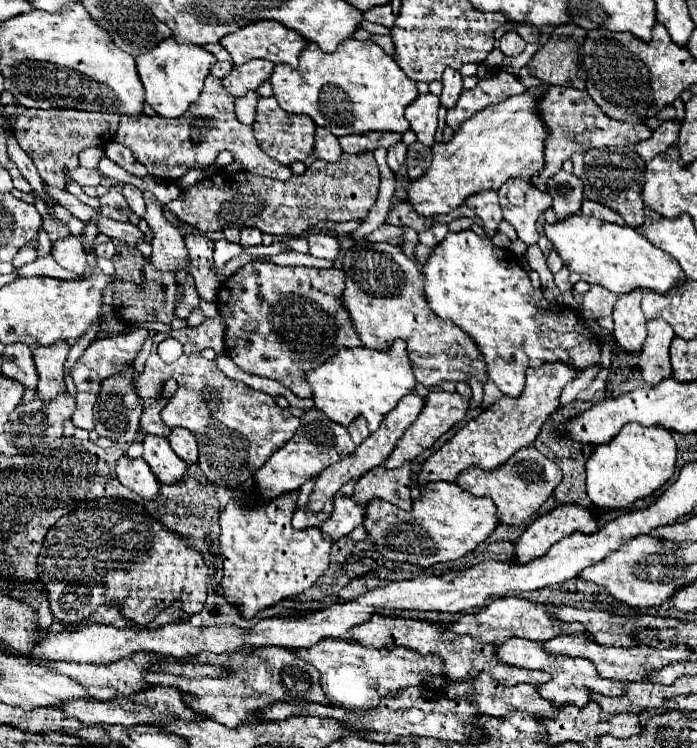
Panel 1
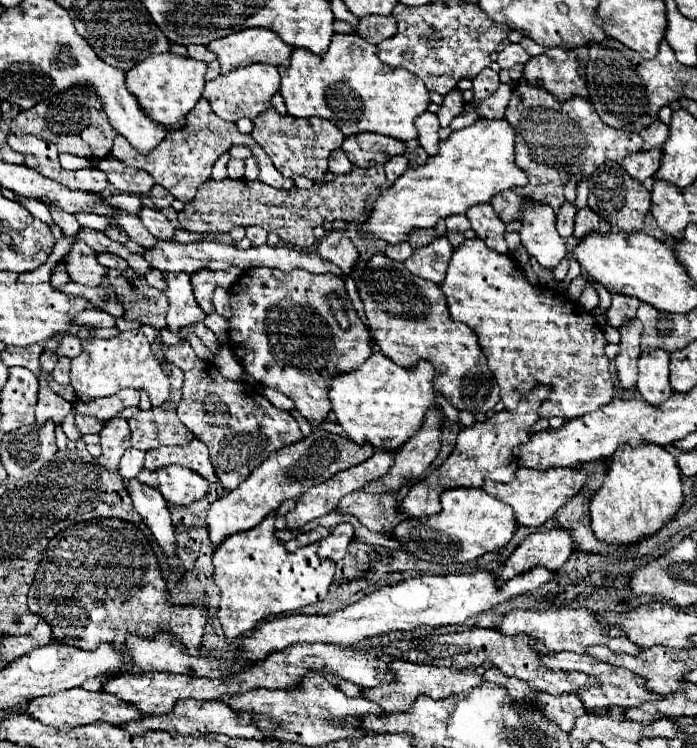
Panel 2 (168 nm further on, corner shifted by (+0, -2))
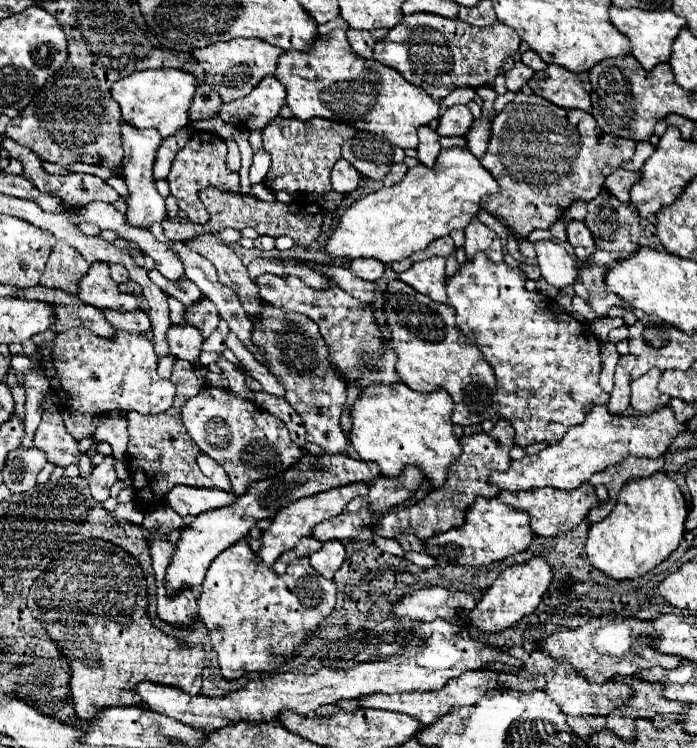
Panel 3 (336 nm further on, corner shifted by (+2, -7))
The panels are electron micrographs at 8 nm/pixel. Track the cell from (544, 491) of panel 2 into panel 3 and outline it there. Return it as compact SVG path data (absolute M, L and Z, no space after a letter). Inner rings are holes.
M584 482L584 484L580 484L580 488L570 490L570 492L546 486L546 488L518 490L518 492L500 492L498 498L508 506L514 506L522 512L528 512L530 528L538 536L558 536L560 532L566 532L568 528L574 528L588 514L588 510L598 504L596 488L590 482Z

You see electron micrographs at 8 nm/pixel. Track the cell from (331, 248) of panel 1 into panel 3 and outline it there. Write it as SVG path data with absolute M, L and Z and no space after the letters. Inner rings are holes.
M356 258L356 260L352 260L350 270L352 270L352 274L360 276L362 280L378 280L384 272L384 264L374 258Z

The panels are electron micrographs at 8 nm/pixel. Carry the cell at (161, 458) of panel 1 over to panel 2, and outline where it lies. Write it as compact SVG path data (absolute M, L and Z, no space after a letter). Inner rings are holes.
M168 465L154 473L142 469L138 473L138 481L158 489L162 497L172 505L190 505L202 499L210 489L210 483L204 477L190 471L188 467L178 465Z

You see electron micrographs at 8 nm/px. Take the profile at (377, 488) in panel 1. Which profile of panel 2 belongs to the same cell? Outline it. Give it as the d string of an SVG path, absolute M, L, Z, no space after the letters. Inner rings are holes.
M354 491L338 503L336 511L342 515L354 515L370 531L392 533L394 527L402 519L406 519L406 515L398 513L398 509L396 509L394 493Z

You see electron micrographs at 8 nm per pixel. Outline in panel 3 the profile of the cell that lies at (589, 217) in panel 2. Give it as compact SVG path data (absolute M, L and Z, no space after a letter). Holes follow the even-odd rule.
M570 220L566 226L566 232L568 232L568 242L574 246L574 254L578 260L584 260L590 254L594 254L596 244L594 244L594 238L584 222Z

